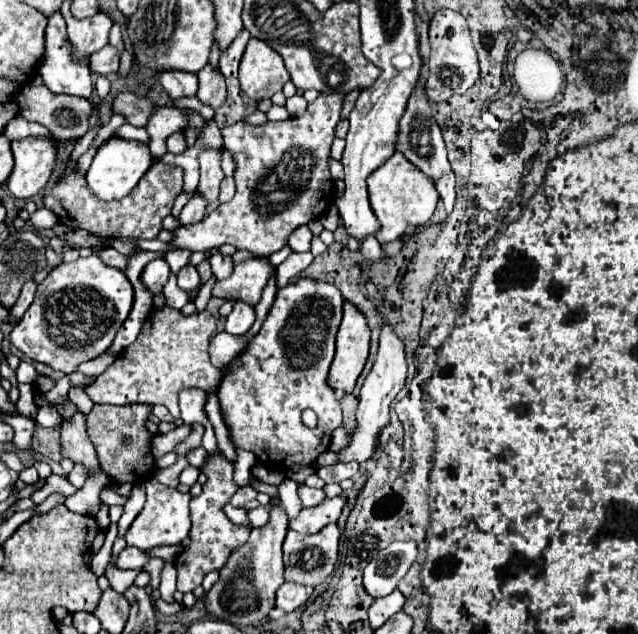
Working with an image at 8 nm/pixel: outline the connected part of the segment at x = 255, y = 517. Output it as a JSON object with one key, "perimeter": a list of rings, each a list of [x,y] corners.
{"perimeter":[[[258,506],[254,510],[250,510],[250,524],[252,528],[258,528],[258,526],[264,526],[268,522],[268,506]]]}

